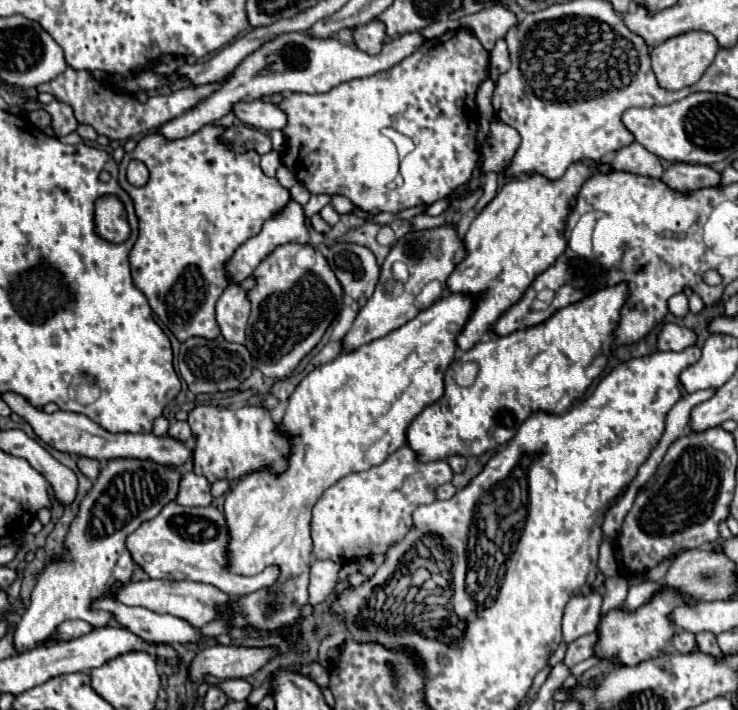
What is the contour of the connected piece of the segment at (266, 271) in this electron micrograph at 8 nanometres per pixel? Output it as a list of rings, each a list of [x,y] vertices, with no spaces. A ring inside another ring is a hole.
[[[281,245],[267,255],[253,271],[255,287],[247,293],[251,315],[247,323],[245,347],[255,359],[255,367],[273,379],[289,377],[301,359],[321,341],[327,327],[337,319],[343,305],[343,287],[331,271],[325,257],[311,269],[295,267],[295,255],[301,245]]]

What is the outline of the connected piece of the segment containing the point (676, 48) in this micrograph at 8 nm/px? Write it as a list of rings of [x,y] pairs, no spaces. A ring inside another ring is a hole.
[[[689,31],[689,33],[667,39],[665,43],[657,45],[651,51],[651,61],[653,61],[653,73],[657,77],[659,87],[663,87],[667,91],[677,91],[677,89],[697,83],[701,79],[701,75],[705,73],[705,69],[715,59],[717,51],[719,51],[719,45],[717,45],[715,37],[711,33],[703,33],[703,31]]]

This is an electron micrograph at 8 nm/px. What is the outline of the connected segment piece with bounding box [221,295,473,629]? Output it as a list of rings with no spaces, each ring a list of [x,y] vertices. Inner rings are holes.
[[[447,295],[443,299],[439,299],[437,303],[433,303],[429,309],[423,309],[417,313],[415,319],[411,319],[409,323],[405,323],[403,327],[399,327],[397,331],[391,331],[389,335],[381,337],[381,339],[375,339],[373,343],[357,349],[357,351],[351,351],[351,353],[341,353],[335,361],[327,363],[327,365],[321,365],[317,367],[315,371],[311,371],[299,385],[297,389],[291,393],[289,401],[287,401],[287,409],[285,409],[285,415],[283,415],[283,421],[279,423],[279,433],[283,437],[287,437],[289,441],[289,459],[287,459],[287,469],[283,473],[275,473],[271,471],[269,467],[261,467],[257,471],[251,471],[247,473],[233,489],[231,493],[227,495],[225,499],[225,517],[227,517],[227,523],[229,523],[229,531],[231,531],[231,543],[229,543],[229,571],[233,573],[239,573],[239,575],[255,575],[255,573],[261,573],[267,565],[279,565],[281,567],[281,577],[277,579],[277,583],[271,587],[271,589],[261,589],[261,591],[255,591],[255,593],[249,593],[245,597],[239,597],[237,603],[233,603],[229,609],[227,607],[221,607],[221,611],[225,613],[225,619],[233,621],[235,625],[239,627],[245,627],[245,625],[253,625],[257,629],[283,629],[295,621],[299,621],[299,613],[301,613],[301,607],[307,603],[309,595],[307,595],[307,583],[309,583],[309,557],[311,557],[311,535],[309,535],[309,525],[311,525],[311,509],[313,505],[321,499],[321,495],[331,487],[335,485],[337,481],[341,481],[343,477],[351,475],[351,473],[361,473],[361,471],[369,471],[371,467],[375,465],[381,465],[393,451],[397,451],[399,447],[405,445],[405,431],[409,427],[409,423],[429,405],[433,405],[437,399],[441,399],[443,395],[443,373],[445,369],[449,367],[449,363],[453,361],[453,355],[455,355],[455,349],[457,349],[457,343],[455,343],[455,337],[457,337],[457,331],[461,331],[461,327],[467,323],[469,319],[469,313],[473,309],[473,299],[469,299],[467,295]],[[241,531],[241,539],[237,539],[237,535],[233,537],[233,533]],[[263,597],[273,597],[269,601],[269,605],[263,609]]]

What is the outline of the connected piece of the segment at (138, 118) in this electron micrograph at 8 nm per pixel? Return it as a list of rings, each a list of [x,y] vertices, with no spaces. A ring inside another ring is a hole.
[[[67,67],[55,79],[51,79],[49,83],[39,85],[37,89],[53,93],[57,101],[69,103],[81,125],[91,125],[99,135],[105,135],[113,141],[125,141],[133,135],[155,131],[163,123],[167,123],[169,119],[175,119],[175,117],[183,115],[193,105],[197,105],[201,99],[209,97],[217,87],[219,87],[219,83],[201,85],[201,87],[191,85],[191,87],[179,89],[179,91],[167,95],[167,97],[159,95],[159,97],[151,97],[147,103],[139,103],[133,95],[121,95],[121,93],[115,93],[113,89],[109,89],[105,85],[99,85],[99,81],[91,79],[91,75],[87,71],[73,71],[71,67]]]

